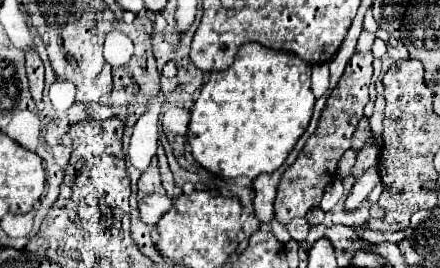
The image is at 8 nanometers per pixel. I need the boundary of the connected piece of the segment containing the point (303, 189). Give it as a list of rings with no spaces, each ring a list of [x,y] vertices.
[[[355,52],[355,56],[351,58],[351,64],[347,64],[345,74],[341,76],[341,80],[335,88],[335,92],[331,92],[331,96],[327,98],[327,104],[321,112],[315,134],[307,140],[307,144],[301,150],[301,154],[297,156],[297,160],[281,176],[277,196],[275,196],[275,220],[277,222],[289,224],[293,218],[301,218],[311,208],[319,206],[325,186],[333,180],[333,176],[337,172],[339,158],[343,156],[345,150],[351,148],[353,132],[355,132],[359,120],[363,118],[365,104],[369,102],[369,84],[371,84],[371,76],[373,76],[371,62],[373,62],[371,54],[363,56],[363,54]]]

